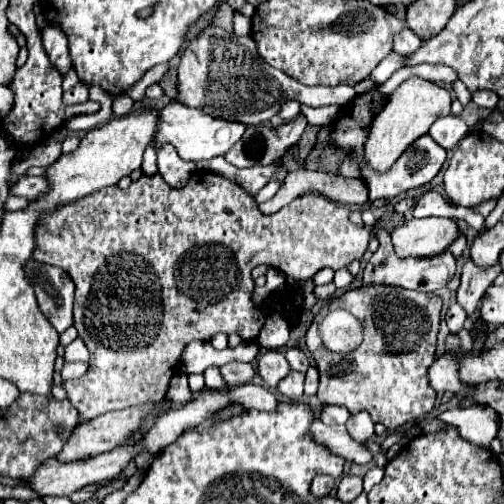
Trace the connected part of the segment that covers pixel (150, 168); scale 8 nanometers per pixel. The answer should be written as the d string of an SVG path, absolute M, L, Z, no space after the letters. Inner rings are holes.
M147 147L145 153L143 153L143 163L141 163L141 169L145 175L155 175L157 173L157 157L155 157L155 147Z

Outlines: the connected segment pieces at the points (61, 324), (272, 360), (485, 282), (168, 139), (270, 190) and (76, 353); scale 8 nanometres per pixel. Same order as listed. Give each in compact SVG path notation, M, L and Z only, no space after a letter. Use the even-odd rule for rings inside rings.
M35 259L27 263L27 279L35 289L39 307L51 325L63 333L73 325L73 291L75 285L63 269L39 265Z
M267 351L267 353L261 353L259 355L259 361L257 361L257 373L263 377L265 385L273 391L279 381L289 373L289 363L285 359L285 355L281 351Z
M467 261L461 273L461 285L457 289L457 303L467 311L467 315L473 315L477 309L477 303L493 285L495 277L501 273L501 265L495 265L495 269L475 269L473 261Z
M171 101L157 115L157 129L155 129L153 145L163 147L171 143L183 161L201 161L201 159L225 155L225 151L231 149L231 145L235 145L243 133L245 133L245 125L241 123L215 119L199 109L189 109L177 101Z
M271 179L259 193L257 193L257 197L255 197L255 201L257 203L263 203L263 201L267 201L267 199L271 199L275 193L277 193L277 189L281 187L281 183L277 181L277 179Z
M77 337L75 341L65 348L64 358L66 361L88 363L90 359L90 353L84 341L80 337Z

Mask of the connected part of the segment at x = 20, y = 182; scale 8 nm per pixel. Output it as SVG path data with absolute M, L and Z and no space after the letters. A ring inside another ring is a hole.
M23 175L17 179L15 185L9 187L9 195L17 195L17 197L25 197L25 199L35 199L41 193L45 193L45 181L43 177L31 177L31 175Z

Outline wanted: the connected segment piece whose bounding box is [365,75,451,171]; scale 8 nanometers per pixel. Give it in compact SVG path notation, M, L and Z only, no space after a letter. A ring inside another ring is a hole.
M417 75L409 77L395 89L395 93L389 97L389 103L385 105L385 109L373 121L371 137L367 139L367 145L365 145L367 163L377 171L387 171L417 137L425 135L429 131L431 123L437 117L443 117L449 113L451 113L451 95L445 87L435 85Z

